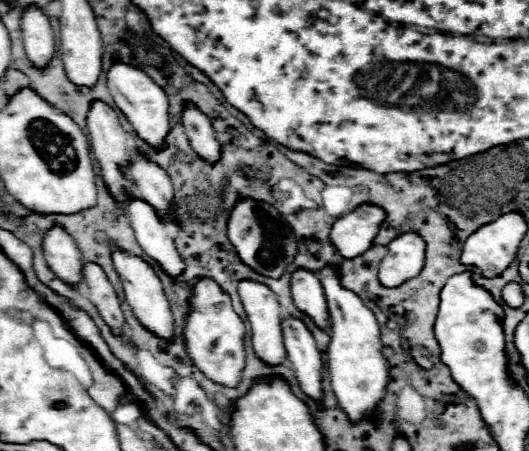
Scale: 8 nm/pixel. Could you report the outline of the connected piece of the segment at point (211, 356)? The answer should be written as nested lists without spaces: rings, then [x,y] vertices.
[[[198,278],[192,284],[192,294],[188,298],[188,314],[184,316],[184,348],[194,362],[194,366],[204,372],[210,380],[222,386],[236,386],[244,368],[244,322],[234,312],[230,296],[216,284],[216,280]]]

